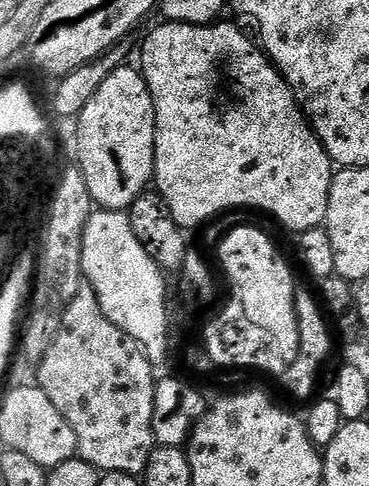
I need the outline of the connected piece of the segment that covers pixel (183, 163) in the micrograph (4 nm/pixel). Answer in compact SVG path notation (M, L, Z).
M218 21L207 25L191 25L190 23L162 22L162 27L157 27L145 39L141 47L141 63L139 70L145 77L145 84L153 98L155 109L155 176L156 190L165 199L165 208L170 217L183 229L197 227L208 219L216 217L220 211L229 211L232 207L258 207L269 215L274 215L285 227L294 227L294 232L300 233L320 227L325 222L327 201L331 193L331 181L335 174L335 164L329 160L325 146L313 131L313 126L305 118L305 113L297 103L297 98L287 81L277 71L277 66L266 57L265 52L252 38L249 39L240 31L242 28L236 22L225 23Z

